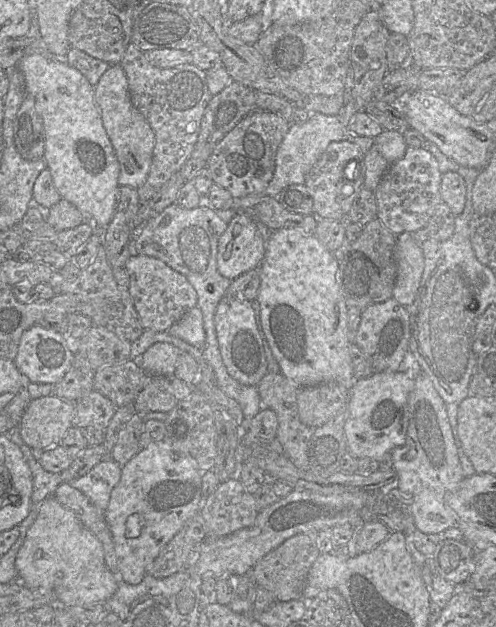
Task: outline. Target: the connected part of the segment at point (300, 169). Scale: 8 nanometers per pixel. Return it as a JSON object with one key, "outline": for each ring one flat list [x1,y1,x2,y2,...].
{"outline":[[310,113,310,117,303,123,291,123,290,128,283,138,275,158,275,170,272,180,265,191,248,194,236,199,237,209,254,209,264,198,277,198,280,192,291,184,305,184,307,174,318,161,321,154,331,142,348,139,348,131,337,116,322,113]]}

